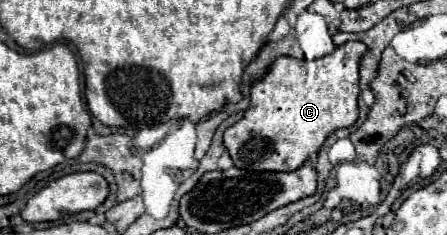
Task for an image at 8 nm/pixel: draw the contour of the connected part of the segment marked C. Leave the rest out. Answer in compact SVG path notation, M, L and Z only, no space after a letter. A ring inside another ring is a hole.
M346 42L332 54L314 62L280 56L270 64L264 78L250 84L250 106L242 120L224 132L224 146L236 168L250 172L292 172L300 168L314 152L320 150L328 134L338 128L348 128L358 118L358 64L366 46L362 42Z

